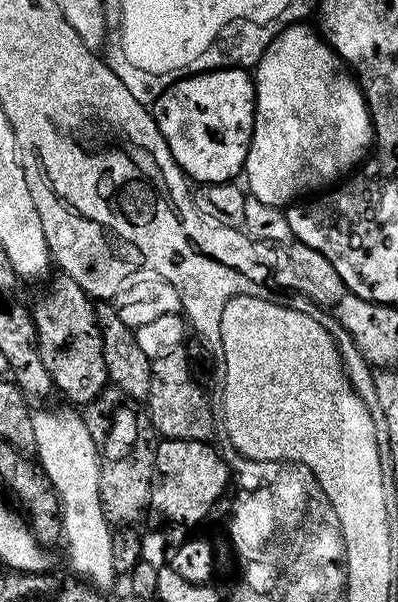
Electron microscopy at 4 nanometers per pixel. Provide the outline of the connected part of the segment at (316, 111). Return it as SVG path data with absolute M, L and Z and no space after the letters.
M299 22L290 24L280 34L276 34L276 38L264 50L264 54L256 67L253 69L254 77L254 133L250 139L250 149L246 155L246 166L244 169L245 187L248 189L249 195L260 198L260 202L268 202L268 206L276 206L282 208L289 206L303 199L302 194L314 190L316 188L325 189L329 187L330 182L335 183L339 177L346 178L351 175L351 172L365 159L368 149L371 147L374 136L374 126L371 121L370 111L366 106L366 99L363 97L362 89L358 87L358 81L352 75L351 69L346 61L341 60L335 54L333 48L322 39L321 35L313 27L309 28L309 23Z

